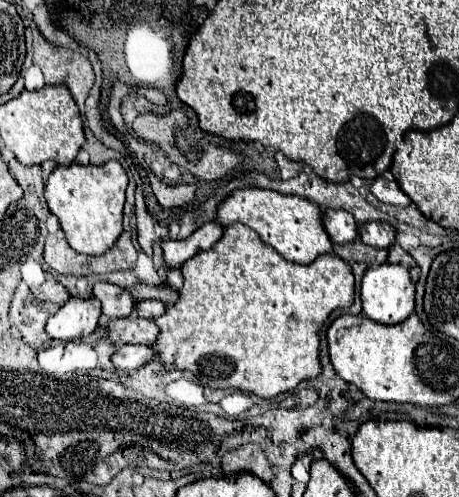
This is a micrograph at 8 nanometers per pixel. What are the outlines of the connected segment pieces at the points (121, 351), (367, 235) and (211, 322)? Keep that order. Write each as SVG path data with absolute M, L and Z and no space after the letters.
M127 345L127 347L115 349L115 353L111 355L111 363L119 371L135 371L151 355L153 355L153 349L147 345Z
M369 221L359 225L359 241L369 247L383 247L387 249L395 241L395 229L389 223Z
M233 223L229 227L223 229L223 235L221 239L207 251L201 251L199 255L187 259L181 267L181 273L183 273L183 287L179 289L179 299L177 303L173 305L167 305L165 307L165 313L161 317L155 317L155 325L161 329L159 335L157 335L157 341L153 345L153 349L157 351L159 359L161 359L161 365L167 369L167 371L173 371L173 369L179 369L179 371L191 371L201 383L207 383L209 387L213 389L239 389L243 393L255 393L257 397L261 399L273 399L277 397L279 393L285 393L285 391L291 391L297 387L299 381L303 379L311 379L311 377L317 377L321 373L321 365L319 365L319 329L321 325L325 323L325 319L329 317L329 313L333 309L339 309L339 307L349 307L353 303L353 297L355 297L355 291L353 291L353 273L351 273L351 265L345 263L343 259L335 257L333 253L327 253L327 255L321 255L319 259L315 259L313 263L309 265L299 265L299 263L289 263L285 261L277 251L273 251L269 245L265 245L259 235L253 231L253 229L247 229L245 225L241 223Z

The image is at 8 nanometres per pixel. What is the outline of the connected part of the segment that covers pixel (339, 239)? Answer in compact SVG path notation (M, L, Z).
M323 209L323 227L333 243L351 243L357 239L357 221L349 211Z

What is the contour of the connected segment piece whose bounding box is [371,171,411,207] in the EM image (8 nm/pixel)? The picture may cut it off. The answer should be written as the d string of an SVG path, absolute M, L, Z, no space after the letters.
M385 171L383 175L379 175L373 183L371 183L371 193L381 201L381 203L389 203L389 205L399 205L399 207L407 207L411 203L411 199L401 191L397 179L393 177L391 171Z

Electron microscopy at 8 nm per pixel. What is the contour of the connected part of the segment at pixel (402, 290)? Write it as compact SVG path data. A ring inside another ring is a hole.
M393 263L369 267L361 281L361 301L363 301L363 313L369 319L385 325L401 323L415 309L415 285L409 277L409 271L403 265L393 265Z

